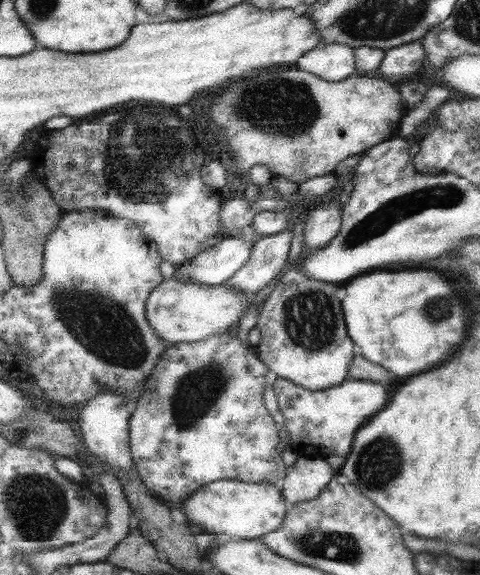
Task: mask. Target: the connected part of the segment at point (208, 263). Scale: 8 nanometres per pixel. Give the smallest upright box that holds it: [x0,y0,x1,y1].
[174,238,252,286]

